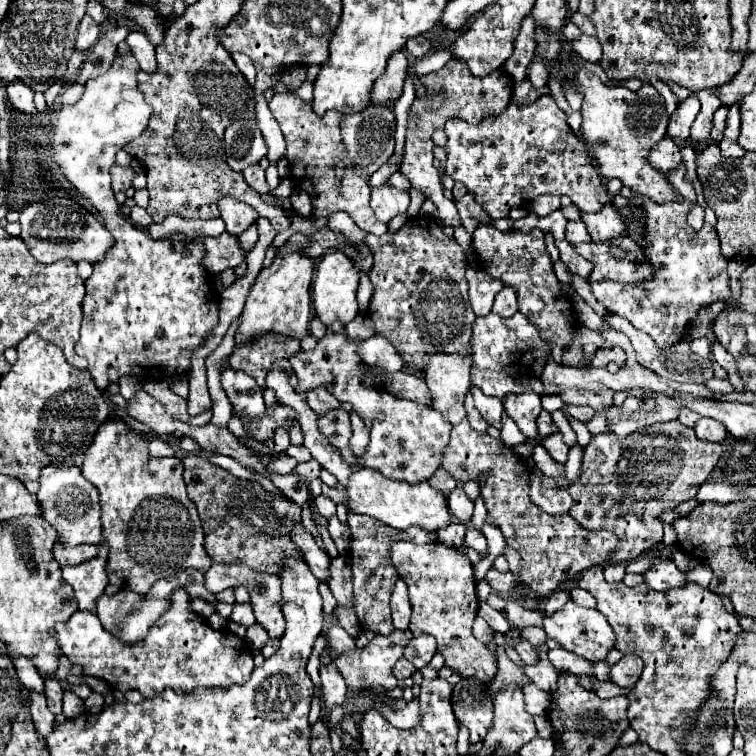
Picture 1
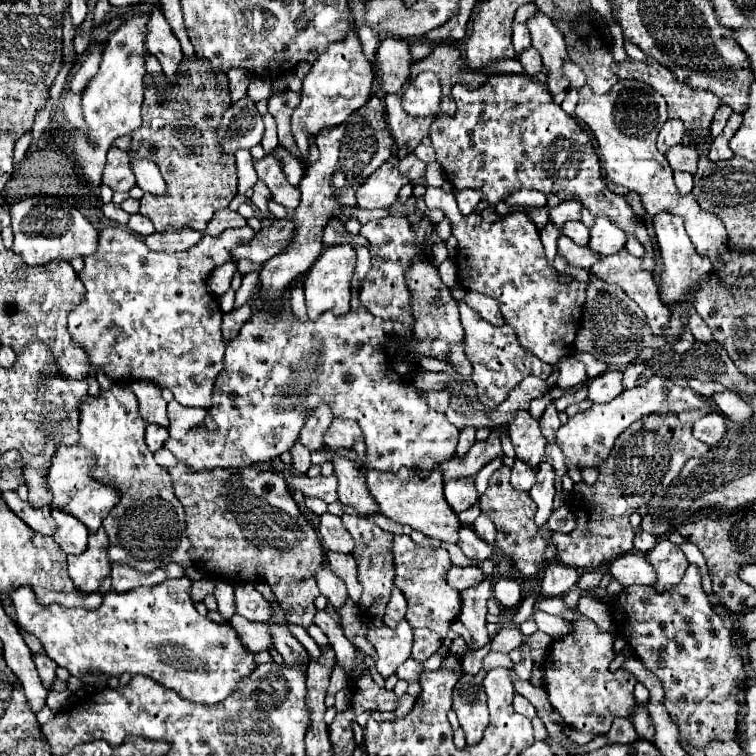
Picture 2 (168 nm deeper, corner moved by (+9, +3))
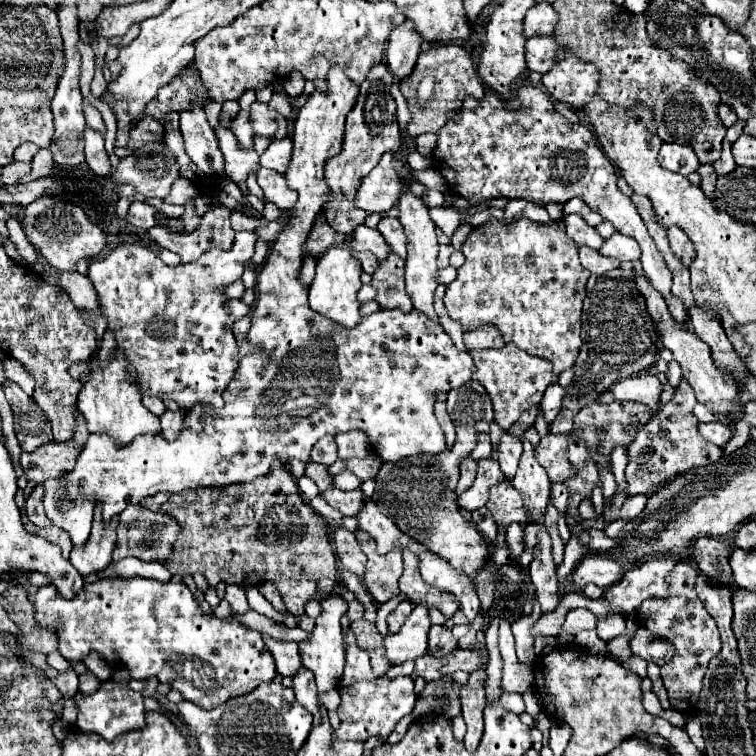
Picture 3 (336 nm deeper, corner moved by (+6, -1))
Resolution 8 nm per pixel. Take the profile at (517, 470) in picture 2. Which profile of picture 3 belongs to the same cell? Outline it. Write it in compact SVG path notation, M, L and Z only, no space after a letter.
M504 434L500 438L498 452L500 452L500 460L498 460L500 468L506 474L506 478L512 480L516 476L516 470L518 470L518 460L520 460L520 454L522 454L522 442L518 438Z

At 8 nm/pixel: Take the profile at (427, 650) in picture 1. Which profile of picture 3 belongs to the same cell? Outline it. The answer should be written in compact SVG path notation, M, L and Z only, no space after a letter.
M432 626L430 634L428 634L428 654L430 656L440 656L444 658L446 654L450 654L456 648L456 640L452 636L452 632L446 626Z

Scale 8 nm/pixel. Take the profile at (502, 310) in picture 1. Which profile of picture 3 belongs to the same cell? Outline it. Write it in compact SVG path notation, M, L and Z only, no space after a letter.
M482 324L472 332L464 332L464 344L468 350L480 348L502 348L504 340L494 324Z

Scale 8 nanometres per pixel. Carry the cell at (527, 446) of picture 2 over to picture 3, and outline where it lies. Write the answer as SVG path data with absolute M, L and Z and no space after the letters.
M524 438L524 452L520 458L518 474L512 480L512 486L522 490L522 496L526 496L526 510L530 510L530 522L538 518L538 514L544 514L548 506L550 496L550 480L546 474L546 468L536 460L534 446Z

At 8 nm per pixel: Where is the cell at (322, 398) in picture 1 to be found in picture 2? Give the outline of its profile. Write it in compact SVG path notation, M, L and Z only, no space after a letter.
M325 404L317 406L315 410L311 410L311 412L309 412L309 418L307 418L307 422L305 422L303 430L301 430L299 442L301 442L307 450L311 450L311 452L323 450L323 446L325 446L323 436L325 436L325 432L327 432L331 420L333 420L333 414L331 414L331 410L329 410Z

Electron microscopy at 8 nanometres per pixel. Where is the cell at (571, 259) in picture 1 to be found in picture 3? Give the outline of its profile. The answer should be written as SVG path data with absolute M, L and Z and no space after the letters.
M580 246L578 252L580 252L580 264L582 264L586 270L590 270L592 274L604 274L604 272L614 270L614 268L620 266L618 260L606 258L606 256L602 256L598 250L592 250L592 248L588 248L588 246Z

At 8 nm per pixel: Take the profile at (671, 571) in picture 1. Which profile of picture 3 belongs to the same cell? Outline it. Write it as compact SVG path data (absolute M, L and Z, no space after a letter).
M586 556L582 564L576 566L572 578L578 592L582 592L582 588L588 582L598 584L600 588L610 588L618 584L624 578L624 574L626 574L626 568L616 560L608 560L602 556Z

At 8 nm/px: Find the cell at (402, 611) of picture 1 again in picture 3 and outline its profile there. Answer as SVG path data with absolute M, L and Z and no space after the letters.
M402 600L402 602L398 604L398 608L388 616L390 634L394 634L394 632L398 632L398 630L402 628L402 624L404 624L404 620L410 616L410 612L412 612L412 604L410 604L408 600Z

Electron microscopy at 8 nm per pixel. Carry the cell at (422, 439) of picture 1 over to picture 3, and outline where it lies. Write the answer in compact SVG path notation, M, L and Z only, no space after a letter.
M332 64L328 76L326 76L326 86L328 90L314 90L306 104L300 108L298 112L298 118L296 118L296 128L294 128L294 152L292 152L292 164L290 164L290 170L286 174L286 180L288 180L288 186L292 190L298 192L298 202L294 204L294 214L290 216L290 226L286 226L286 230L282 230L282 234L278 236L278 244L272 246L272 252L264 264L264 268L258 272L258 282L256 282L256 302L254 302L254 308L252 308L252 324L250 324L250 330L246 334L246 340L240 344L240 352L238 352L238 368L234 372L234 378L230 382L230 386L224 390L224 408L220 410L214 410L212 406L194 406L194 410L188 410L186 414L186 422L180 430L180 434L176 436L174 442L166 442L164 438L156 436L156 438L136 438L134 442L130 442L130 446L124 446L124 448L116 448L114 442L110 442L110 438L98 438L98 434L90 434L88 442L84 444L78 460L76 460L76 466L74 470L70 470L66 474L66 482L68 486L74 486L78 488L82 494L92 494L94 496L94 506L100 506L102 508L102 516L106 522L110 522L114 516L118 516L122 510L126 510L130 504L140 504L144 498L156 494L156 492L184 492L184 490L190 490L190 488L198 488L198 486L226 486L226 484L234 484L234 482L252 482L254 478L258 476L264 476L268 470L270 470L270 464L274 460L280 460L280 462L290 462L294 458L302 460L302 462L308 462L310 460L310 450L312 446L326 434L336 434L336 432L346 432L346 430L362 430L368 434L370 438L370 444L376 448L376 454L384 460L384 462L398 462L400 458L408 458L408 456L422 456L422 454L438 454L446 448L446 436L444 436L444 430L440 428L436 416L434 416L434 400L436 400L436 392L440 390L452 390L454 386L462 386L466 384L470 378L472 378L472 372L474 372L474 362L472 362L472 356L468 352L462 352L458 350L450 336L444 332L444 328L436 322L430 322L424 314L418 314L418 310L412 310L408 314L404 314L402 310L378 310L374 314L368 314L368 316L362 316L360 322L354 326L354 328L344 328L340 324L336 324L334 320L322 316L322 314L316 314L310 310L308 306L308 288L304 288L300 282L298 282L298 274L300 274L300 266L302 266L302 238L306 238L306 230L310 230L310 226L314 224L314 218L316 214L322 210L322 204L326 202L328 198L328 186L322 182L322 162L334 154L338 154L338 150L342 148L342 134L344 134L344 120L348 116L348 112L354 108L356 100L358 100L358 84L352 82L344 68L338 66L338 64Z

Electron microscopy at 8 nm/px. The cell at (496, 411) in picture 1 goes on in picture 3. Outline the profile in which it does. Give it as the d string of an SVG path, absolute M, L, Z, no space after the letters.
M436 300L434 302L434 308L436 308L436 312L438 312L438 316L440 316L440 322L442 322L442 328L444 328L444 332L452 338L452 342L454 342L454 346L458 348L458 350L466 350L466 346L464 346L464 332L462 332L462 326L456 322L456 324L452 324L450 322L450 318L448 318L448 312L446 312L446 308L444 308L444 304L442 304L442 300Z

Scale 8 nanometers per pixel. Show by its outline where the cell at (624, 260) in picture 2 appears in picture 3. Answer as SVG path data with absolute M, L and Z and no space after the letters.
M634 270L634 282L636 282L640 294L642 294L644 300L646 300L648 314L650 314L650 318L652 318L654 324L656 324L656 330L658 330L658 334L660 334L660 338L662 338L662 344L674 354L674 360L682 366L684 380L694 388L696 400L702 402L702 404L706 404L706 406L716 414L716 420L722 420L722 422L732 424L732 420L728 420L728 412L730 412L730 410L744 410L744 408L738 408L738 406L732 404L732 400L738 396L738 386L734 386L734 382L724 382L722 372L716 370L714 360L710 358L708 346L706 346L696 334L688 334L686 328L682 328L682 326L678 326L678 324L674 322L674 318L670 316L670 312L668 312L668 308L666 308L666 302L664 302L664 298L662 298L662 294L650 286L650 282L644 278L642 272L636 272L636 270Z

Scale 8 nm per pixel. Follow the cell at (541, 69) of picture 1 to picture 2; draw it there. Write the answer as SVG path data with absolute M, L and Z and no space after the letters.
M529 46L529 50L523 50L523 54L519 54L517 60L523 64L527 76L535 76L535 74L539 74L541 68L543 68L541 58L539 58L539 52L537 52L533 46Z

